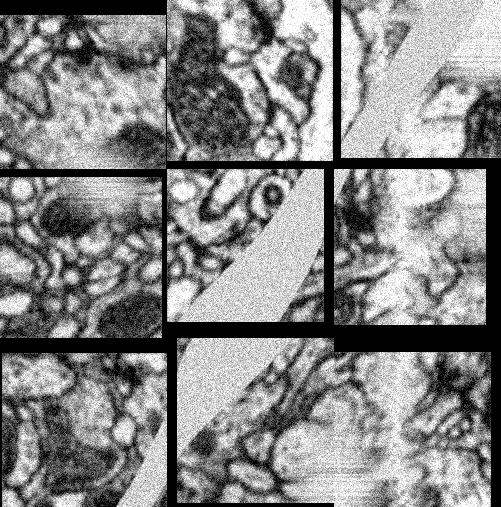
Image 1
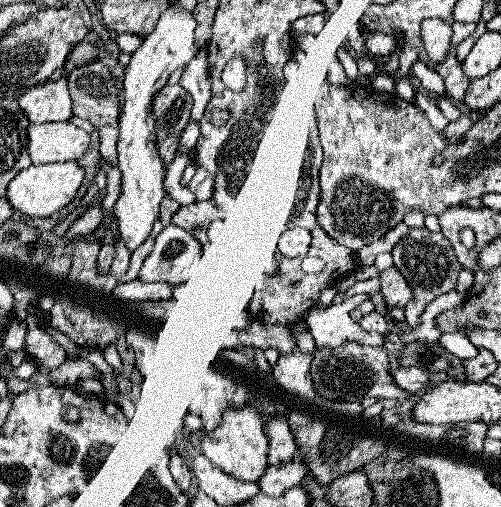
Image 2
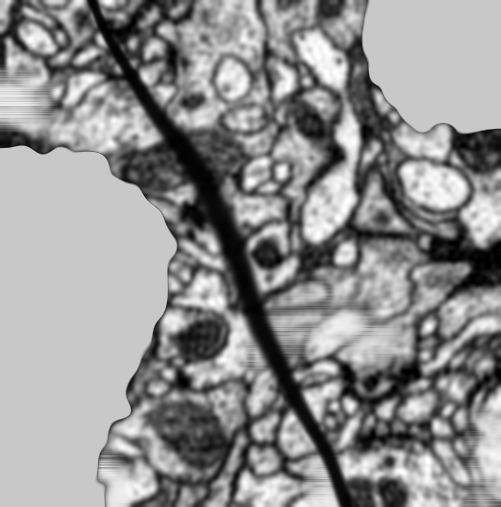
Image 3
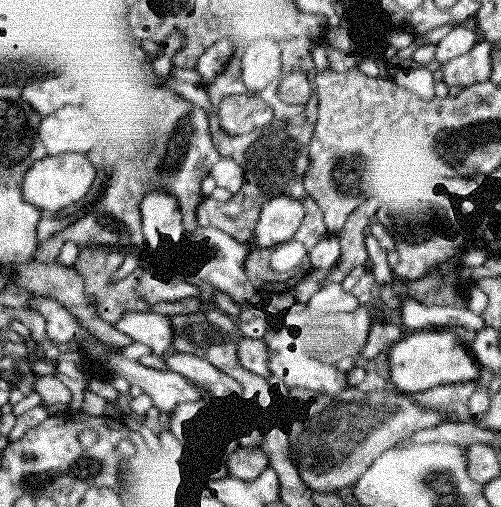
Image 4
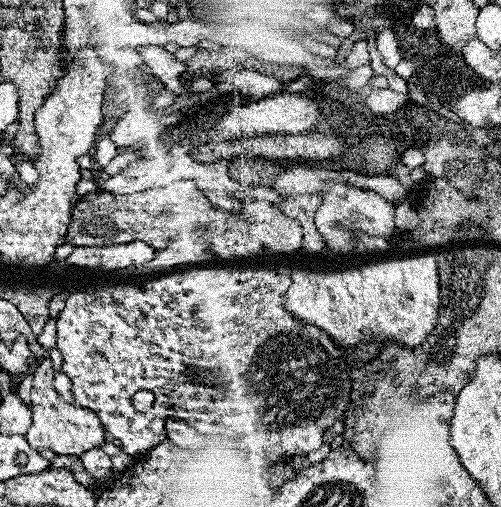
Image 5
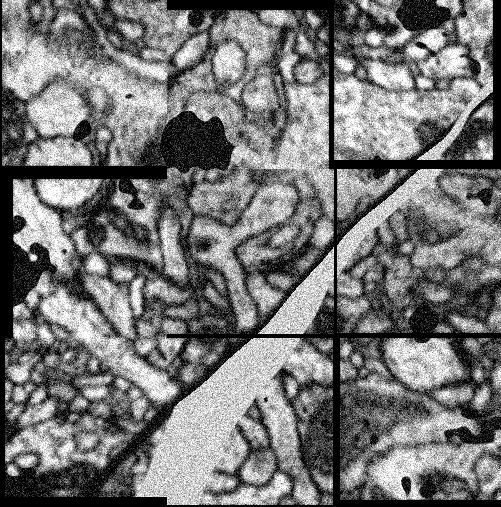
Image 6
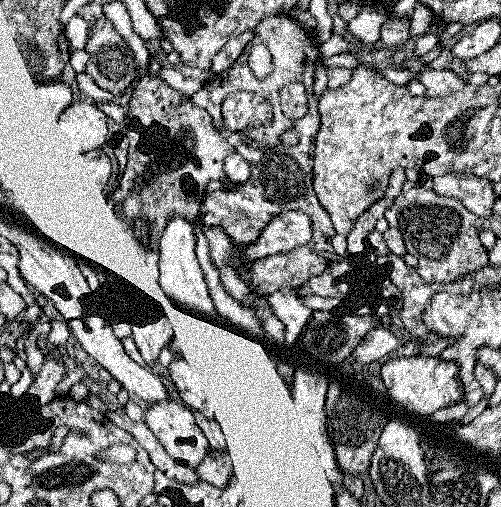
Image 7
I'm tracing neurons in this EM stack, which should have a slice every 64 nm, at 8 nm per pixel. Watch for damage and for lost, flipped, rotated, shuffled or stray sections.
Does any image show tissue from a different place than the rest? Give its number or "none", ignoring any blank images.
5

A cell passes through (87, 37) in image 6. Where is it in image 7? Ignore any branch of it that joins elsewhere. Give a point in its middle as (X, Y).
(112, 65)

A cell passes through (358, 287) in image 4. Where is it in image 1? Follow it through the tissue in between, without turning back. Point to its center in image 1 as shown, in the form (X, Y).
(103, 268)

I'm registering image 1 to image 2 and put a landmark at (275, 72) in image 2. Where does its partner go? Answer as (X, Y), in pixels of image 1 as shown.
(179, 50)

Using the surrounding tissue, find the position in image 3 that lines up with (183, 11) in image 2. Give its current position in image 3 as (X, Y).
(299, 18)

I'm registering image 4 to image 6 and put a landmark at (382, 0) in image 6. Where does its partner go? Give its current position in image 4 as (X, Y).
(408, 4)

